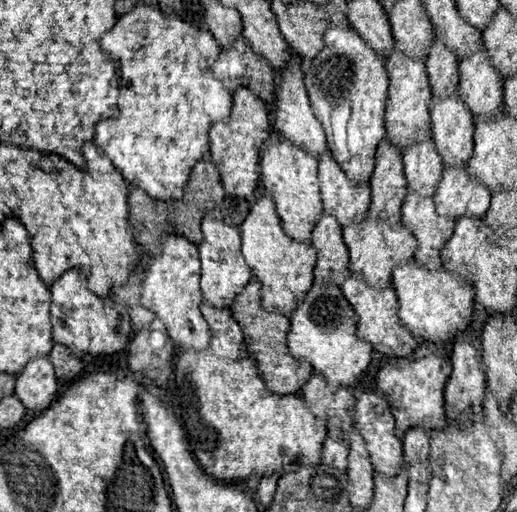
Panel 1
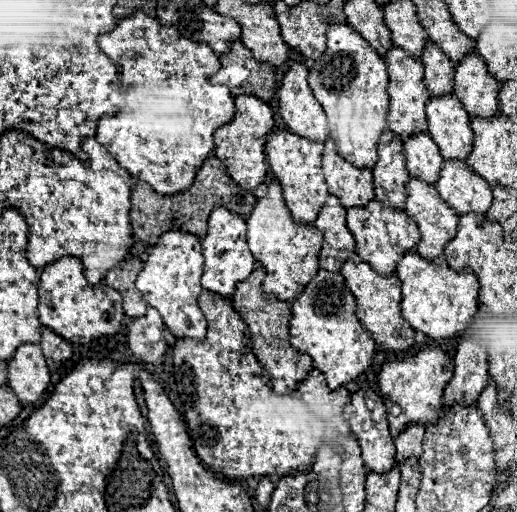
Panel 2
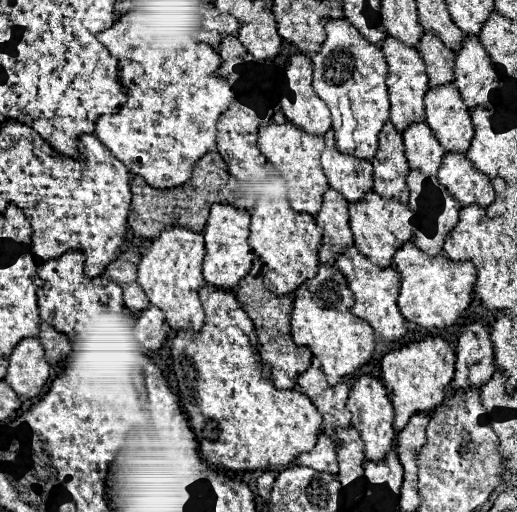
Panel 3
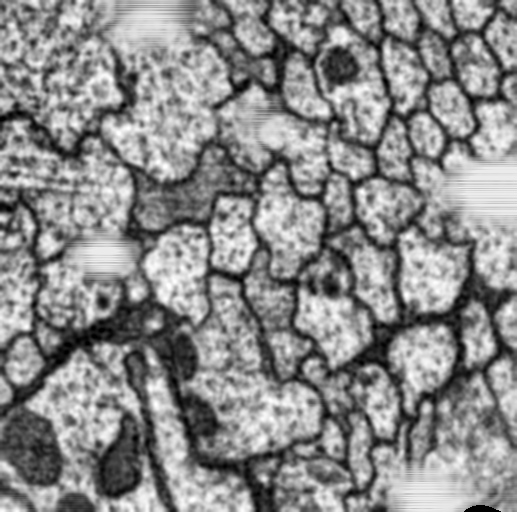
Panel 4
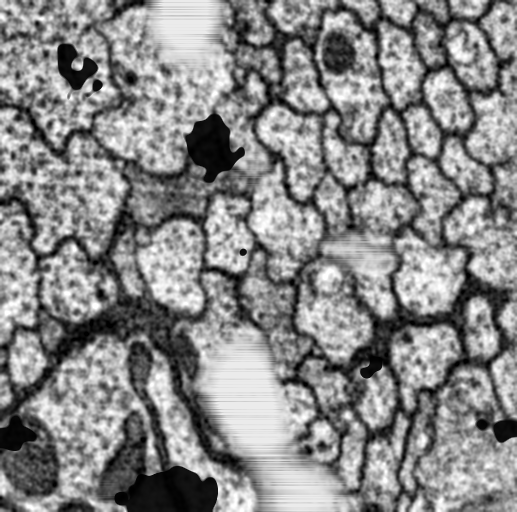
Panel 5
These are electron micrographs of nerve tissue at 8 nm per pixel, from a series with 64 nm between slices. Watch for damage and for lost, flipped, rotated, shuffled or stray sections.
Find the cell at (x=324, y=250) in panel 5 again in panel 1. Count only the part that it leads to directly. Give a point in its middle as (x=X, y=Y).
(x=378, y=311)

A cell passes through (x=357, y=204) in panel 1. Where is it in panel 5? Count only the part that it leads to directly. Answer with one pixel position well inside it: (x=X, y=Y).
(x=349, y=162)

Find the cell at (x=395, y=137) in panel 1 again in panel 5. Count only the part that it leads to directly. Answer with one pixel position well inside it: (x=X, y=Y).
(x=403, y=71)

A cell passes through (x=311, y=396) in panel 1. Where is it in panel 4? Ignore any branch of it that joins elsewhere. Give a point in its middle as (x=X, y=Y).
(x=334, y=389)

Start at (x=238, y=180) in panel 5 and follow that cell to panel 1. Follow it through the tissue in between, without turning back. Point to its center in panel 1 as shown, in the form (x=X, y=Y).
(x=152, y=223)

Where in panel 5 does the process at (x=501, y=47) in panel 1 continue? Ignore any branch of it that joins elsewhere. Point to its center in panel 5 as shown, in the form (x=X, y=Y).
(x=507, y=24)

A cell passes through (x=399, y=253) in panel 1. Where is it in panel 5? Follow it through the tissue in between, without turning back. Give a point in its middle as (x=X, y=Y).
(x=379, y=212)

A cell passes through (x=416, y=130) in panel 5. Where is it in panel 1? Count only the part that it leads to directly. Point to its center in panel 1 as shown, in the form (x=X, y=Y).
(x=425, y=174)

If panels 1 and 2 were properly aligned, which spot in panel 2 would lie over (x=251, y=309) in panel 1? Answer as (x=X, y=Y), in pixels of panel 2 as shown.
(x=253, y=303)

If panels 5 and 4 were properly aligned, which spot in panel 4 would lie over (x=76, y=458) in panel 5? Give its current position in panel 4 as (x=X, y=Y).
(x=77, y=446)

